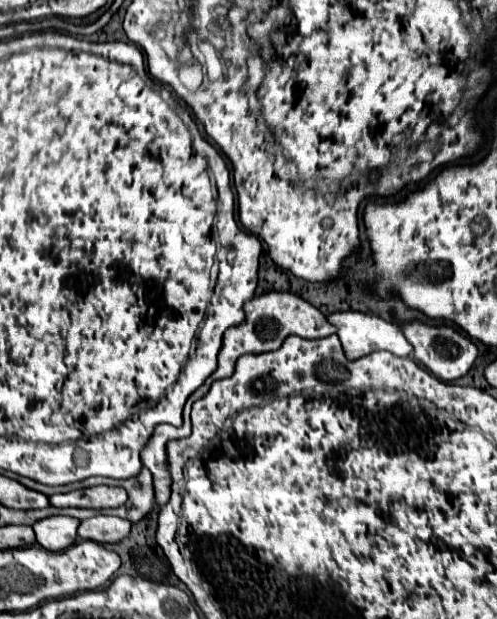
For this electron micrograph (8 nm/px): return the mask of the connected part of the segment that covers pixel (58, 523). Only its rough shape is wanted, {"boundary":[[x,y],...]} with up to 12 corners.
{"boundary":[[47,517],[33,525],[39,545],[63,551],[77,539],[79,519]]}

